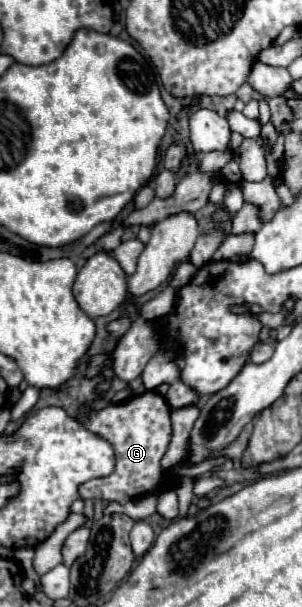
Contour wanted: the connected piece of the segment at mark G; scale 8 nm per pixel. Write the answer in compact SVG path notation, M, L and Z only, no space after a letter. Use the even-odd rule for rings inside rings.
M144 393L140 397L132 397L126 403L108 405L104 409L88 409L82 407L80 421L100 437L112 443L116 453L116 469L110 477L88 481L80 485L82 499L108 499L120 505L142 497L154 489L164 489L168 485L164 471L160 467L160 459L168 449L172 423L170 423L170 407L166 399L158 393Z

